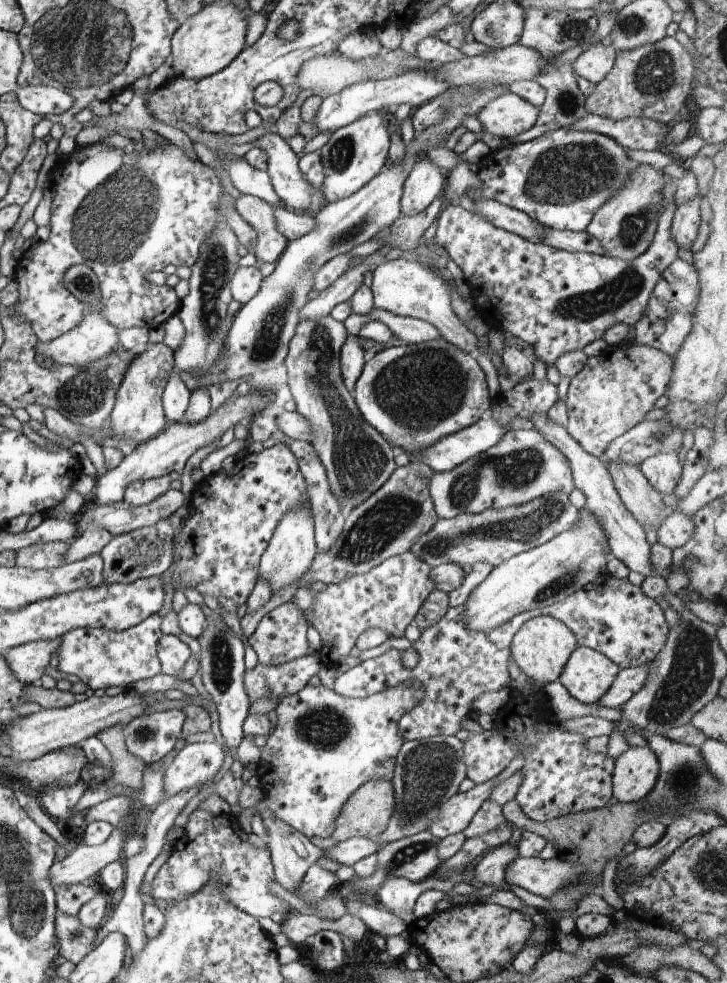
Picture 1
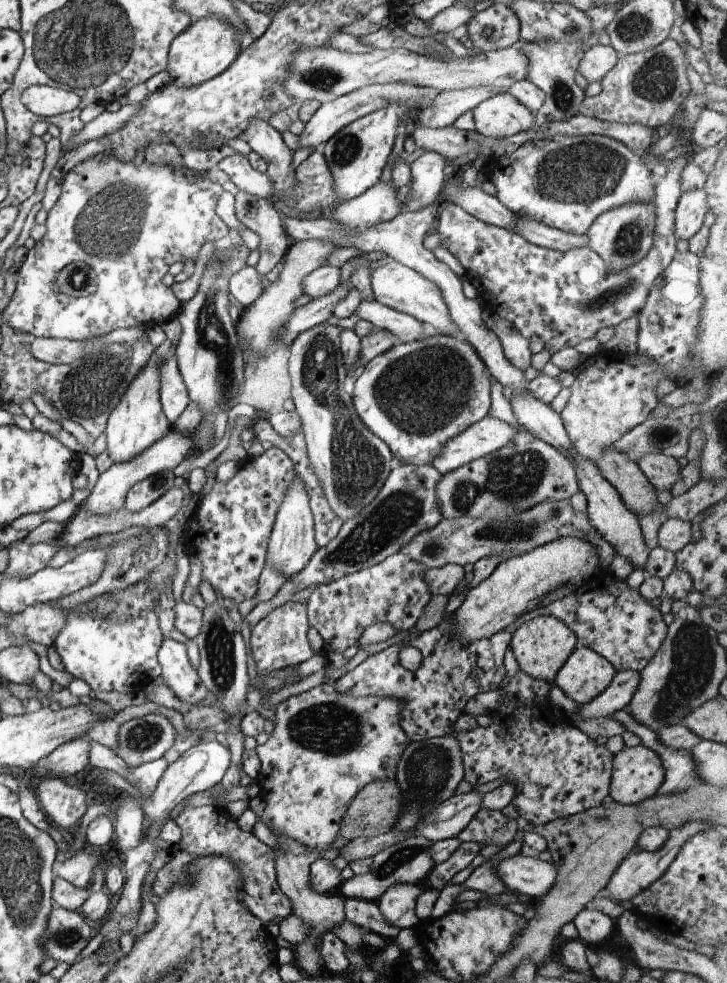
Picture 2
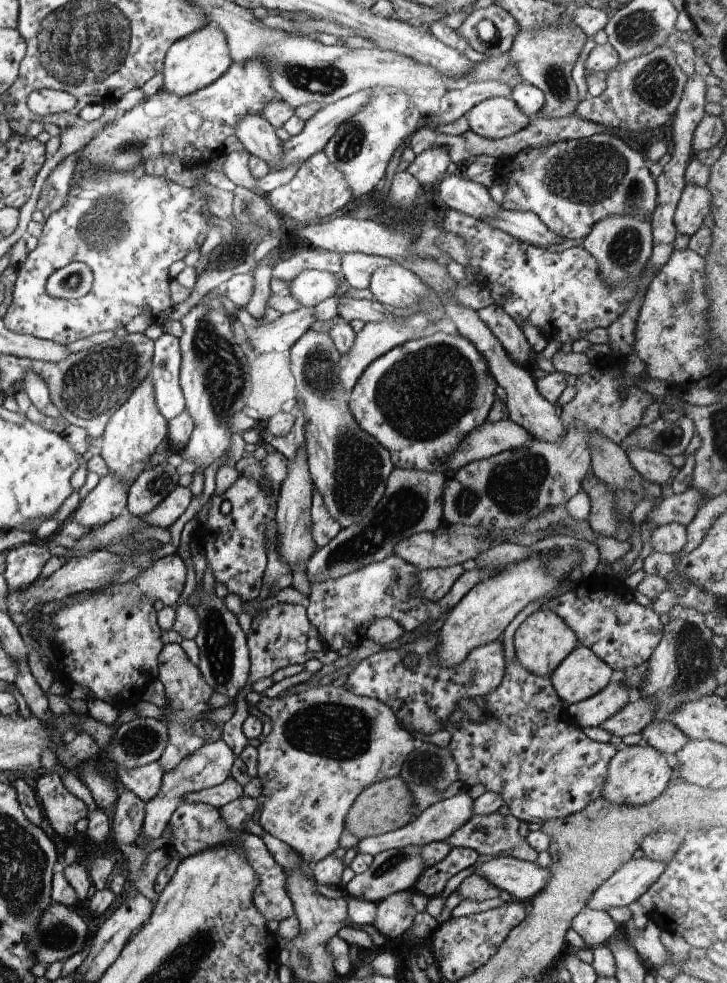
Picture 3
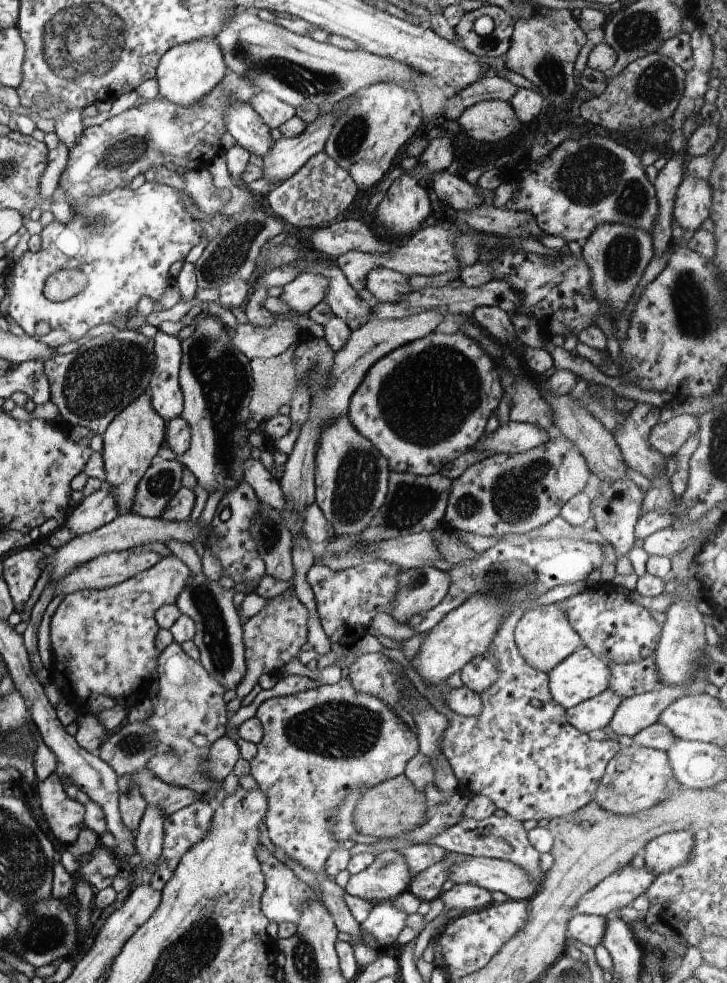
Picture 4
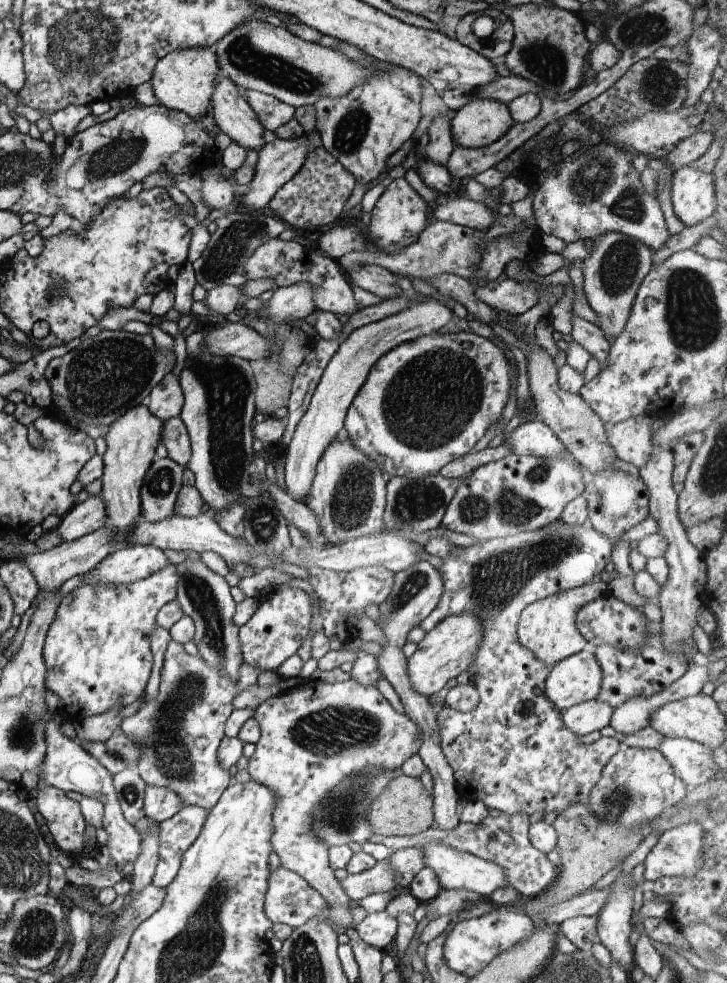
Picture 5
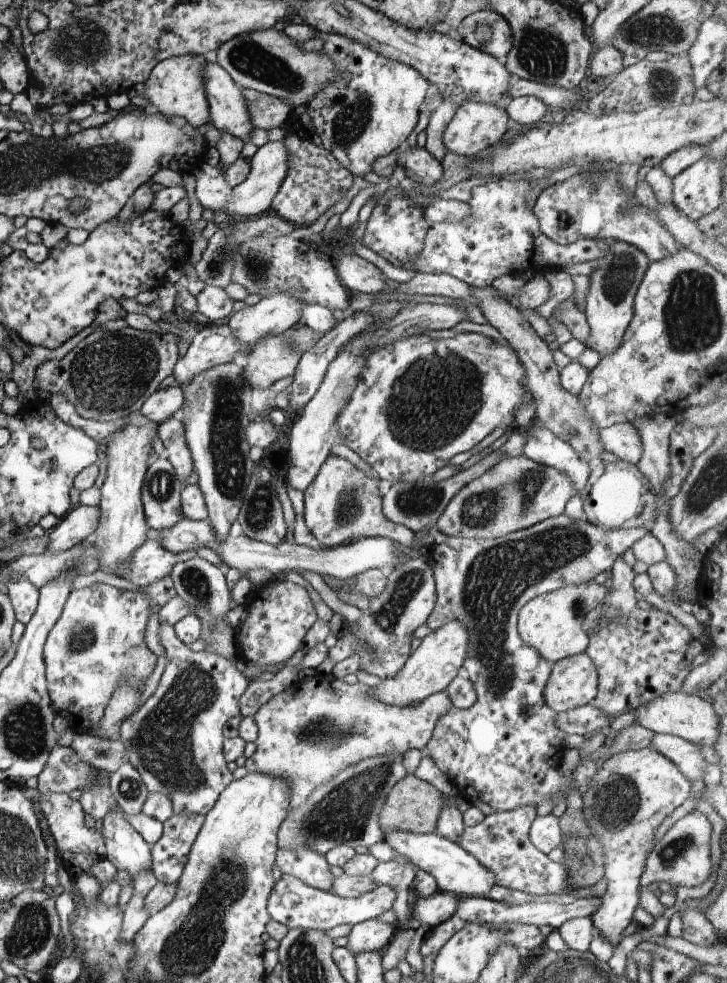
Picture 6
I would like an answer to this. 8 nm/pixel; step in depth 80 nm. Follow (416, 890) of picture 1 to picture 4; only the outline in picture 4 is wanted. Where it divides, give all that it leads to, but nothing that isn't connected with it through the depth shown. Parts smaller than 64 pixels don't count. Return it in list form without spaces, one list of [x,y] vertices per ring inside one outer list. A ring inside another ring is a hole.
[[[381,901],[370,911],[368,918],[361,924],[380,944],[380,950],[396,942],[398,934],[406,926],[408,915],[396,908],[391,901]]]

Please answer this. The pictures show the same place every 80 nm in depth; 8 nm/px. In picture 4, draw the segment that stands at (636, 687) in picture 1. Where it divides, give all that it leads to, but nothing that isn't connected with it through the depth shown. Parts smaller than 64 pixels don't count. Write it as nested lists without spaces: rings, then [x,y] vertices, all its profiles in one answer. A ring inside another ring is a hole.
[[[606,689],[598,696],[566,710],[567,722],[586,734],[592,730],[606,728],[622,701],[623,698],[619,694],[614,694],[612,689]]]

